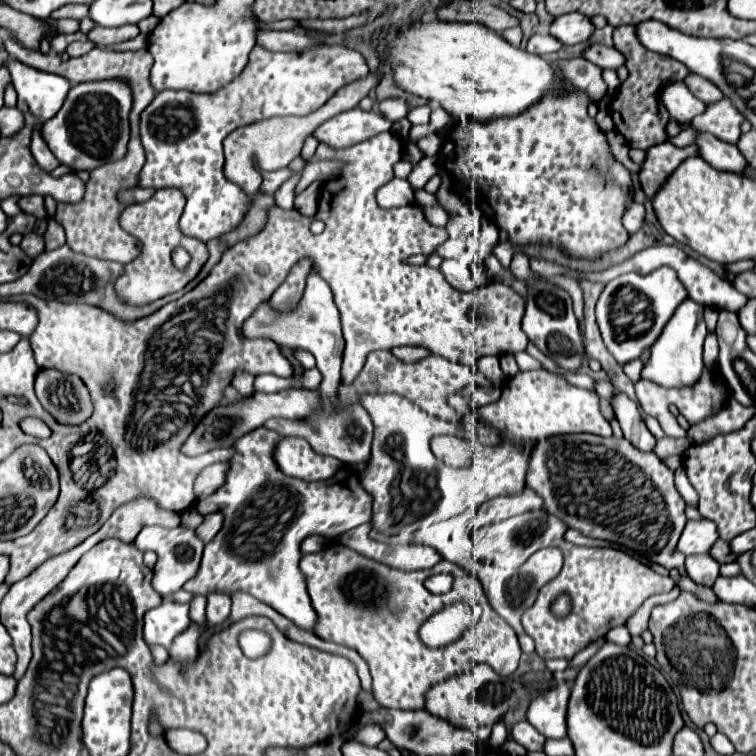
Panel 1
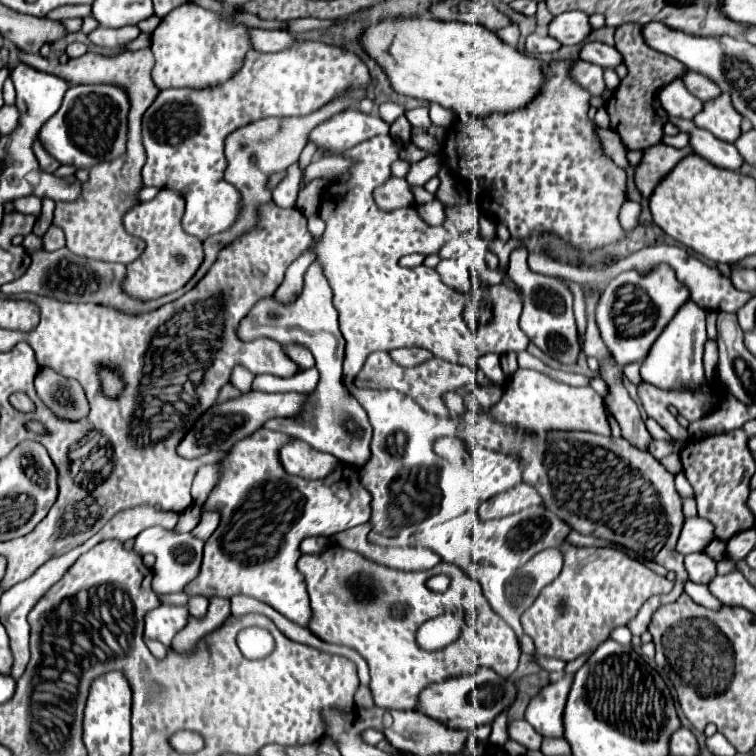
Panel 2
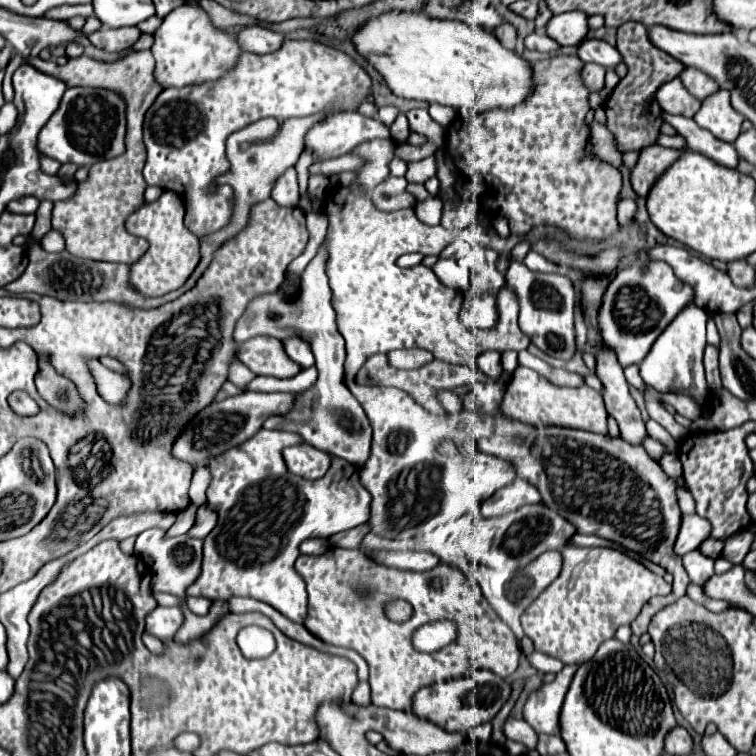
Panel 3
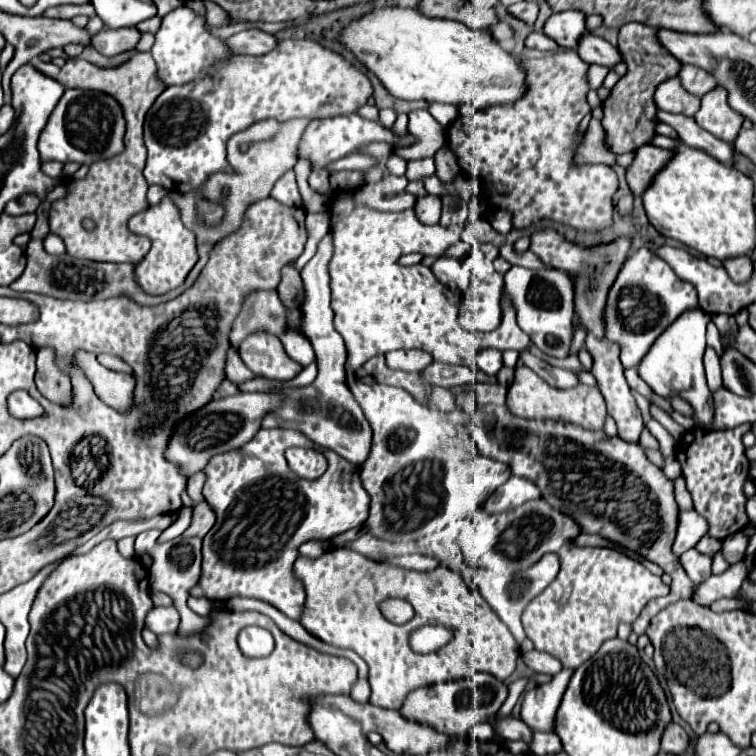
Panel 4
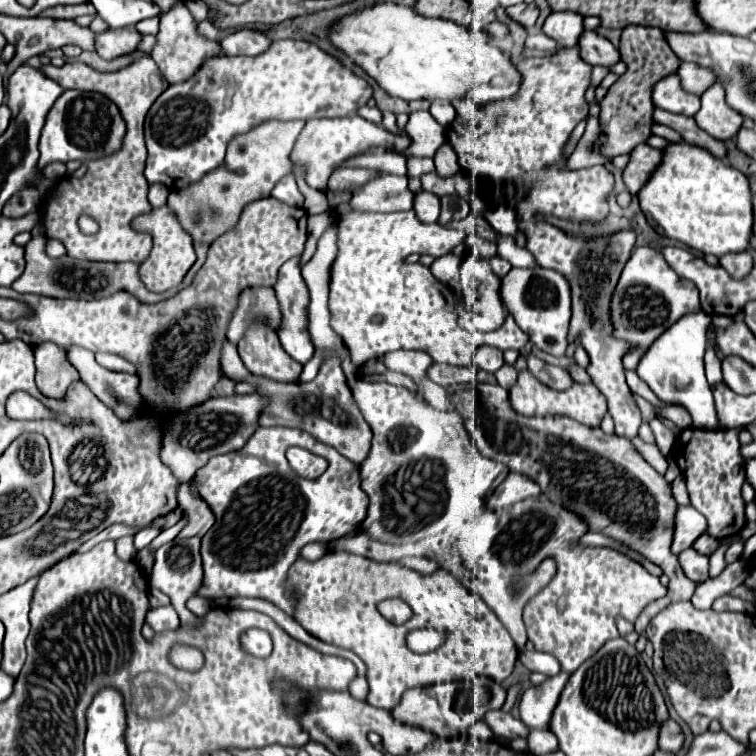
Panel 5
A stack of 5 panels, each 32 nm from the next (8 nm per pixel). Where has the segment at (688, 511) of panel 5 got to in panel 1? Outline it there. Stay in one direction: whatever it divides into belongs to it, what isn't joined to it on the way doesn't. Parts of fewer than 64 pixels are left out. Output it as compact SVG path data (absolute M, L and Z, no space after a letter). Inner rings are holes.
M688 520L678 540L682 554L708 554L710 546L718 540L716 526L710 520Z

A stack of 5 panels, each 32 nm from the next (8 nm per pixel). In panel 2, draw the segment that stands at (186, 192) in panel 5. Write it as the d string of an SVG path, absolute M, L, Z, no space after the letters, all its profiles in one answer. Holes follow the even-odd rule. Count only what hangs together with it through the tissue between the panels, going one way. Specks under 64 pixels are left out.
M354 90L350 96L324 106L322 110L318 110L314 114L308 114L302 118L264 118L264 120L252 122L252 124L232 132L226 138L226 158L230 158L230 162L228 162L224 180L234 184L236 190L240 192L240 196L244 196L244 212L240 212L240 220L236 220L234 228L228 228L228 232L220 232L220 236L210 236L208 240L204 240L204 274L214 264L218 252L224 246L228 246L232 240L236 240L240 234L248 232L256 224L256 208L260 204L272 200L272 196L268 192L270 176L276 172L284 172L290 164L294 164L298 160L302 148L306 146L310 130L314 126L318 126L320 122L328 120L332 114L348 110L352 104L356 104L364 96L366 96L364 90Z

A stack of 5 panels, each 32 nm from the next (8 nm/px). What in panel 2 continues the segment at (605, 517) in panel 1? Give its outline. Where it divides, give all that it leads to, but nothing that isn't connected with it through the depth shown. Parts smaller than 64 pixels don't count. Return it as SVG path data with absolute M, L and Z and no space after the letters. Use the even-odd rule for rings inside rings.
M474 382L472 392L466 396L468 410L476 412L480 418L472 430L474 442L492 452L520 456L520 464L524 464L522 480L538 490L548 510L556 512L580 534L620 544L676 574L674 590L666 596L650 598L628 624L632 634L640 636L648 628L650 614L656 608L680 598L684 584L688 582L682 562L684 556L674 550L684 524L682 500L674 488L674 476L666 472L650 452L638 450L624 438L616 440L612 436L592 432L546 432L532 436L530 432L520 432L520 428L508 428L488 416L492 404L502 398L502 392L502 386L480 386Z

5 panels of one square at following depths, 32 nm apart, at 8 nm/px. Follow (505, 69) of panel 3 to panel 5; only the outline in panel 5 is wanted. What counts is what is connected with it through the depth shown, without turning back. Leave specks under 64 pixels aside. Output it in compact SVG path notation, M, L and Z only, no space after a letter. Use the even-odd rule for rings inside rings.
M394 2L364 6L336 20L330 26L328 40L374 78L384 92L402 100L456 100L466 96L482 106L510 98L520 88L520 72L514 62L488 44L486 36L482 36L480 48L480 40L468 28L442 18L424 18L410 6Z

